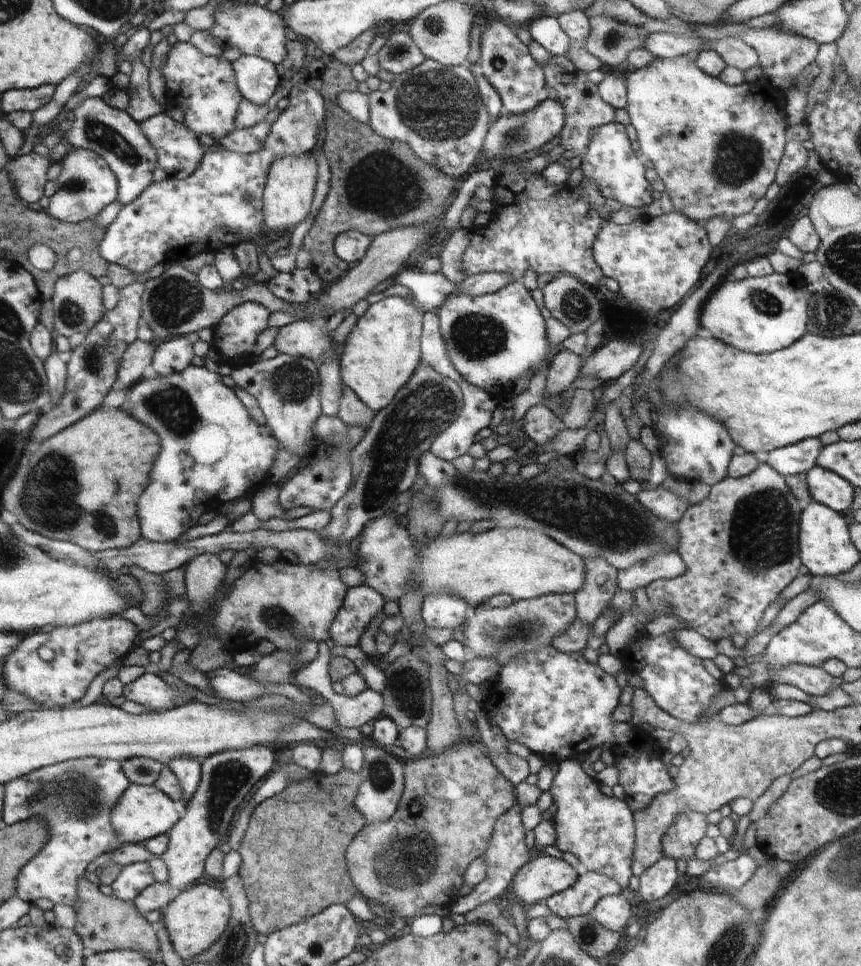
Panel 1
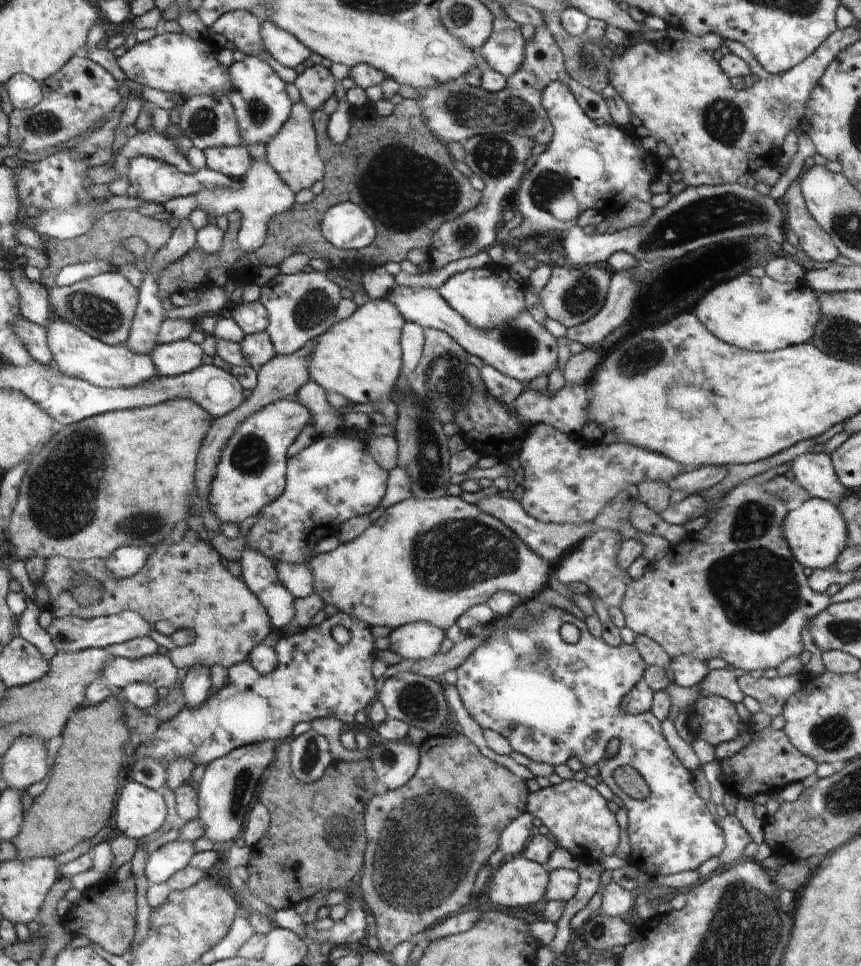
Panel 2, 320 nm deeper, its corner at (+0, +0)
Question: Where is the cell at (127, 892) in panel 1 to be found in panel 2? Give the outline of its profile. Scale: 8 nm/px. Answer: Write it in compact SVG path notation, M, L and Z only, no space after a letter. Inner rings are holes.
M180 838L162 845L147 855L145 875L150 884L164 883L175 872L182 871L195 856L194 845Z

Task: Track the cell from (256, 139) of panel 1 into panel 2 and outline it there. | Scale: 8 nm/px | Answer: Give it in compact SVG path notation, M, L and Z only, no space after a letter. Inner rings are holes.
M244 145L204 149L207 167L233 179L242 180L251 170L253 159Z

